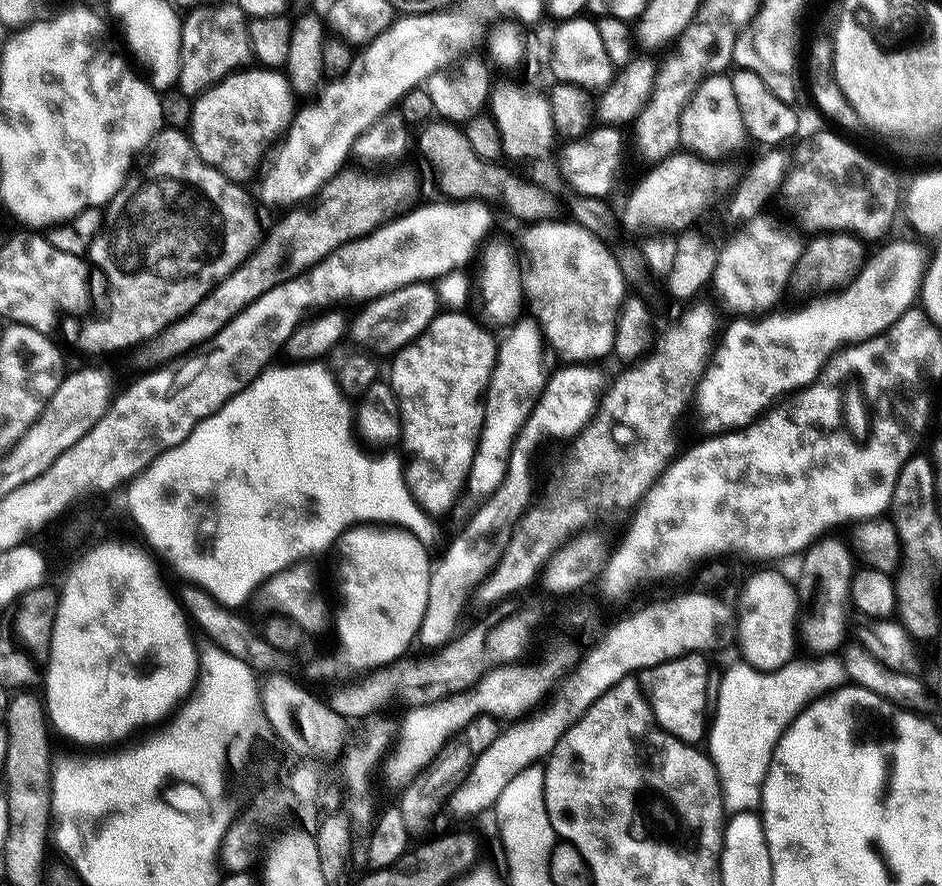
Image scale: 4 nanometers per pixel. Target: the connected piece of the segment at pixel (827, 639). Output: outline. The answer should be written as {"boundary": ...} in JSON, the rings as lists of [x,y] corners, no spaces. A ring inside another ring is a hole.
{"boundary":[[[825,534],[806,549],[802,559],[804,559],[805,578],[816,580],[816,593],[812,596],[812,609],[809,612],[807,609],[798,632],[803,647],[805,644],[812,651],[809,653],[832,654],[841,647],[842,641],[845,639],[845,637],[843,638],[844,631],[848,628],[848,612],[850,613],[850,601],[852,599],[854,552],[847,543],[844,545],[836,537],[836,534]]]}

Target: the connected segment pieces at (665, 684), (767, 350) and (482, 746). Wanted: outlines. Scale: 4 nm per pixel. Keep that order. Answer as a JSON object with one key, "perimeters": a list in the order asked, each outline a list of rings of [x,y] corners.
{"perimeters":[[[[687,652],[673,660],[650,666],[639,673],[640,688],[652,707],[654,718],[665,732],[687,744],[699,745],[705,739],[710,724],[710,688],[708,692],[708,664],[699,652]]],[[[915,239],[891,240],[884,242],[889,244],[881,243],[881,248],[865,259],[858,275],[843,288],[817,295],[817,300],[793,312],[772,310],[759,318],[736,318],[729,328],[727,325],[723,329],[695,394],[698,404],[700,400],[701,410],[708,415],[712,430],[735,430],[756,423],[777,402],[815,382],[821,370],[828,365],[828,360],[840,349],[883,336],[887,328],[892,328],[894,322],[898,322],[898,318],[902,318],[902,314],[906,314],[906,310],[917,303],[926,271],[925,249],[923,252],[915,244]]],[[[495,716],[474,717],[455,737],[456,748],[452,748],[448,756],[437,756],[431,765],[420,773],[420,784],[416,783],[412,792],[402,792],[402,809],[409,825],[422,823],[431,812],[436,812],[445,805],[453,790],[467,778],[472,763],[482,754],[482,750],[486,750],[486,746],[490,746],[490,742],[494,742],[494,738],[500,735],[501,725],[496,724],[499,723]]]]}

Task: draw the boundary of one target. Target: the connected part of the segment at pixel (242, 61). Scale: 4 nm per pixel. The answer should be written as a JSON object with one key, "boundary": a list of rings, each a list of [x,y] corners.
{"boundary":[[[235,2],[201,3],[183,17],[180,25],[180,78],[178,88],[188,98],[195,98],[231,72],[241,71],[253,63],[248,37],[248,20]]]}

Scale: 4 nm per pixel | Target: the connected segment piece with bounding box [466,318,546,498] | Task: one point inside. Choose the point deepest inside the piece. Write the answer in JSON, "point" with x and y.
{"point":[518,377]}

